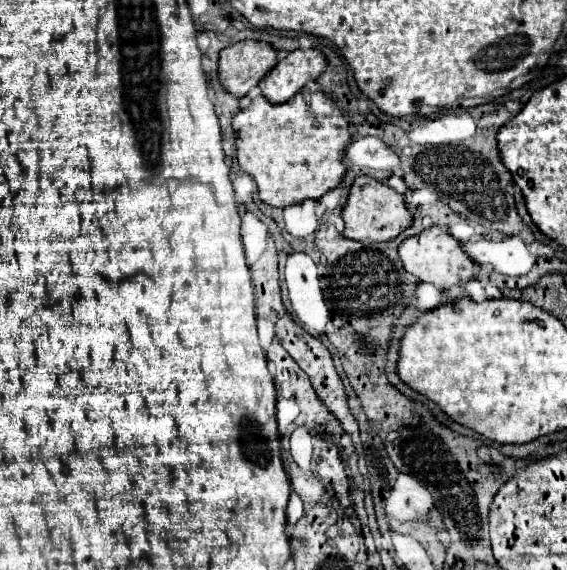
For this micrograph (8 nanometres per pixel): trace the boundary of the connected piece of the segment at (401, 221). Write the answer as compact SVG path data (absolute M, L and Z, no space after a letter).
M358 176L350 188L348 202L342 210L342 218L346 222L344 236L358 242L390 242L400 232L412 228L414 216L410 206L406 204L406 196L398 194L394 188L370 178Z

